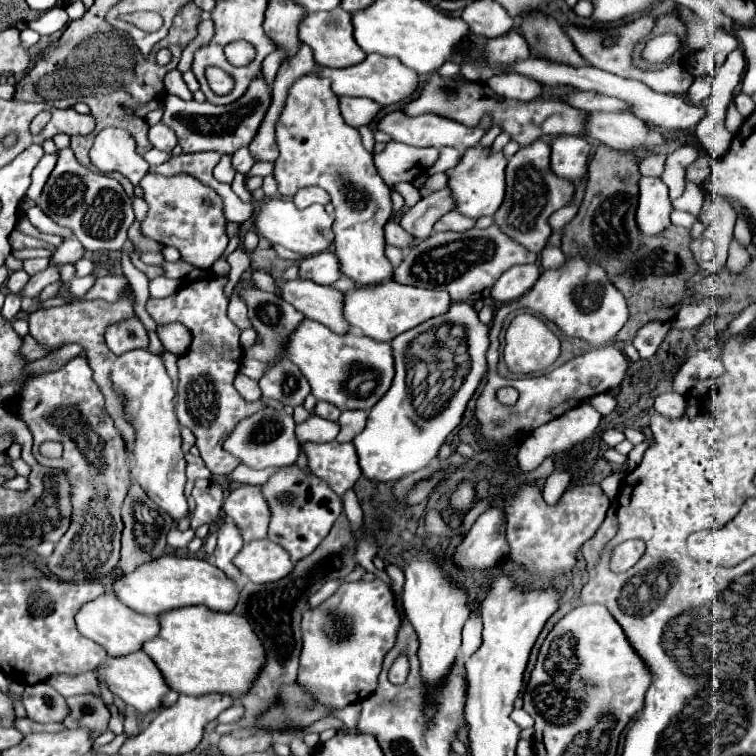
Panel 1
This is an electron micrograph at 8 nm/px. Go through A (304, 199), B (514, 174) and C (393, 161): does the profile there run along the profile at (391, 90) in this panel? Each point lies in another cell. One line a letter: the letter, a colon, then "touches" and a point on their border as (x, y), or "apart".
A: apart
B: apart
C: apart

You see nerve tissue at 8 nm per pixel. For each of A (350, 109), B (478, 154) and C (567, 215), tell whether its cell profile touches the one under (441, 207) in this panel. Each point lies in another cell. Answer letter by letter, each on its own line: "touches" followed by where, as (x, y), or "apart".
A: apart
B: touches (452, 197)
C: apart

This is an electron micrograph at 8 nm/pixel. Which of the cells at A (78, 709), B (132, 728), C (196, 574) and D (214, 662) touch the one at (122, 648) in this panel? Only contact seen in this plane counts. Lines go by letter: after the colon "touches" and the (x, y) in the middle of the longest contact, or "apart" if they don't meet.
A: apart
B: apart
C: touches (131, 607)
D: touches (157, 633)

